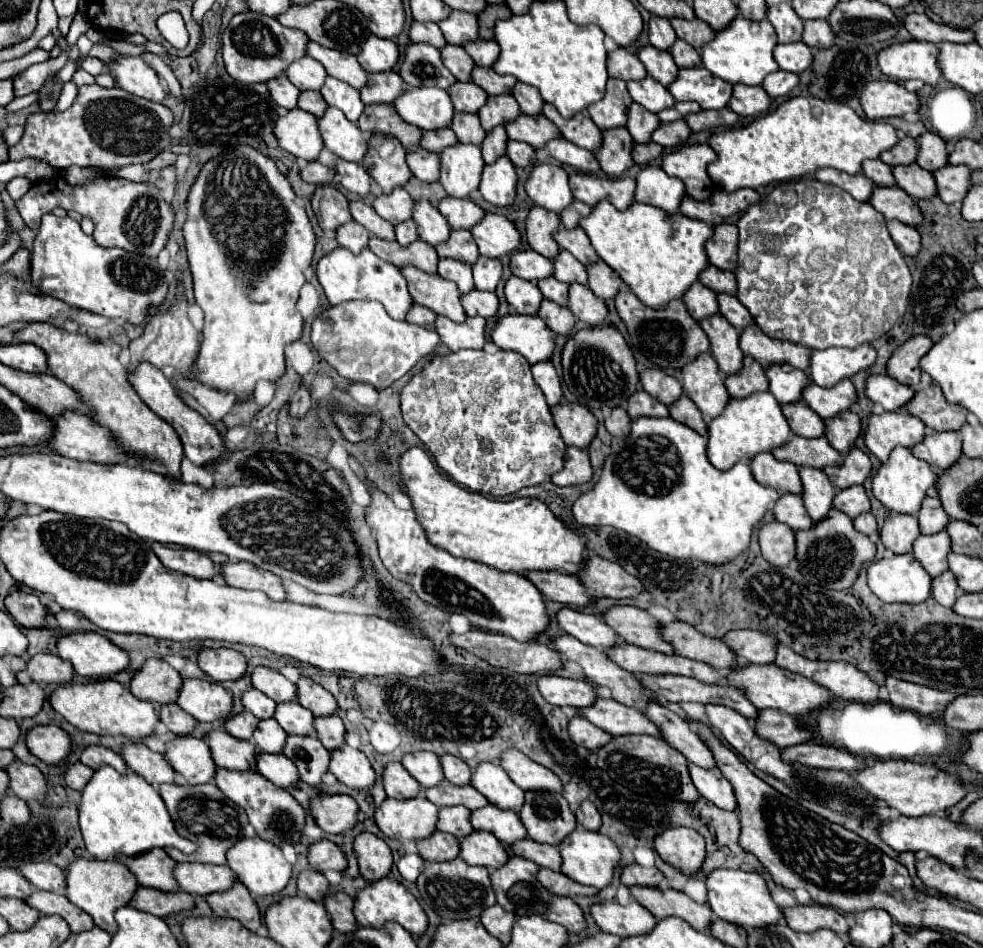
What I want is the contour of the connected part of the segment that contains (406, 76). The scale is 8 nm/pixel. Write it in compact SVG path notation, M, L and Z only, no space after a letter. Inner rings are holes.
M413 43L399 63L399 75L409 87L439 87L449 89L455 81L443 65L439 49L431 45Z

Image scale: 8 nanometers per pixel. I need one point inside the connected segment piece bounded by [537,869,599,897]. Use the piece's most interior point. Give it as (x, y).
(560, 884)

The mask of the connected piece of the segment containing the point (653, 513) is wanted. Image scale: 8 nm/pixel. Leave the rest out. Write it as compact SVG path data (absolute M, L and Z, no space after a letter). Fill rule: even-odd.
M635 419L627 439L613 439L603 473L595 487L573 505L579 525L609 525L639 537L651 549L675 559L697 559L707 565L725 565L737 559L751 543L753 529L761 525L765 513L773 509L779 493L759 485L751 467L737 463L729 471L719 471L707 459L707 439L675 419Z

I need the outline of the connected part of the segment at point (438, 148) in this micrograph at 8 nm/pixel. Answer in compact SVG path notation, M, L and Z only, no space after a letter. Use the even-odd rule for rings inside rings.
M439 129L435 133L423 133L421 137L421 147L433 153L441 153L447 147L457 145L459 139L455 137L455 133L451 129Z

